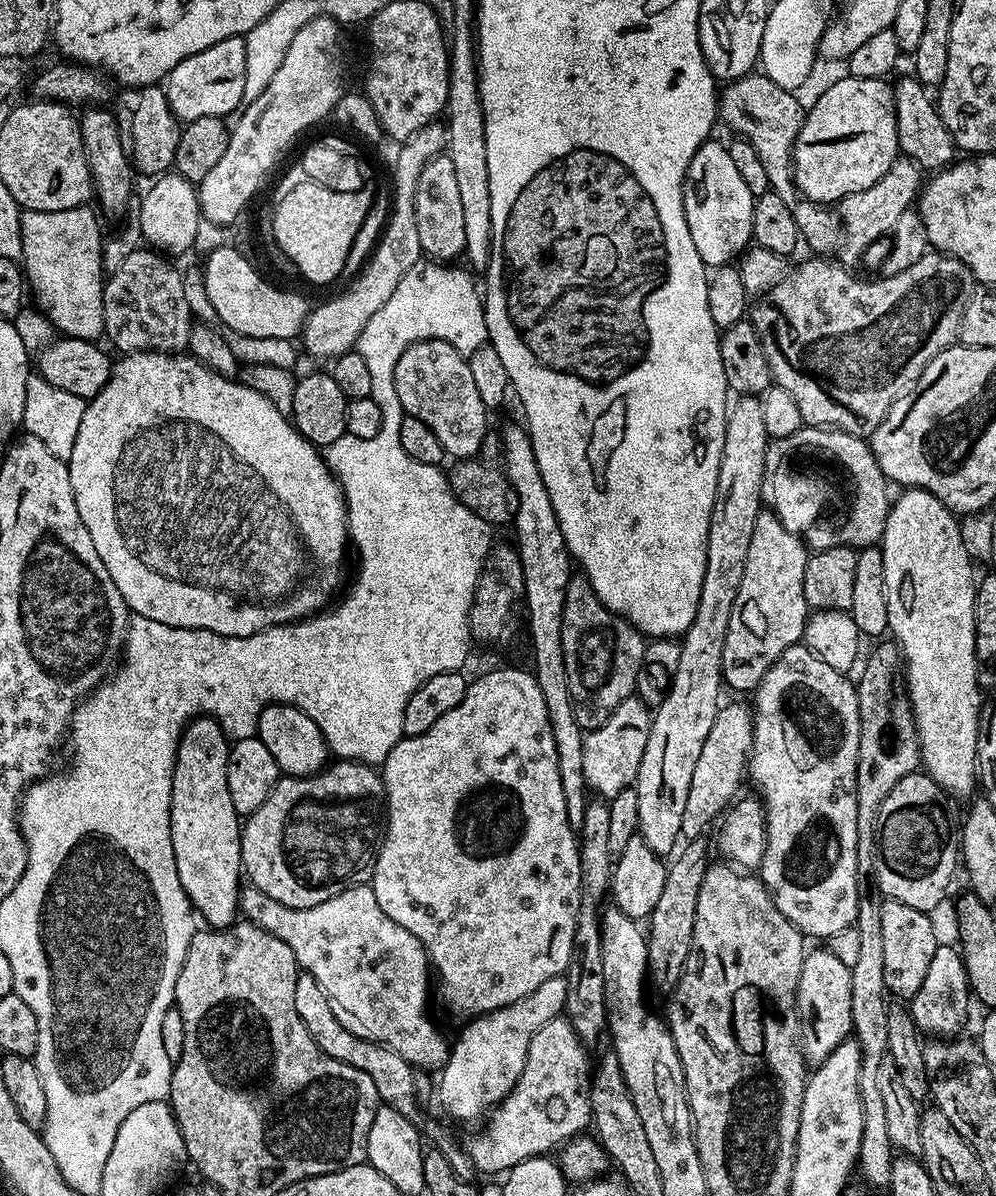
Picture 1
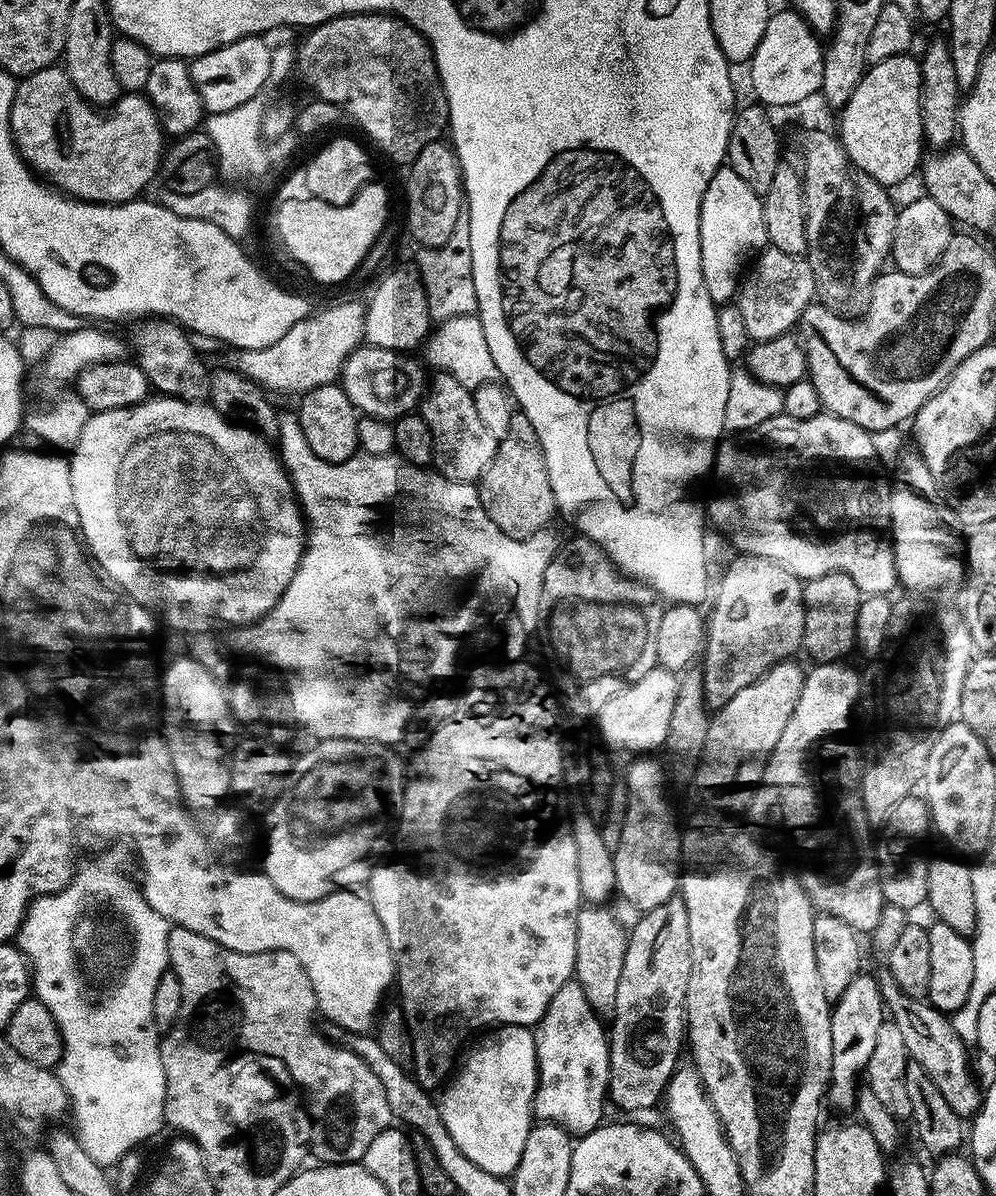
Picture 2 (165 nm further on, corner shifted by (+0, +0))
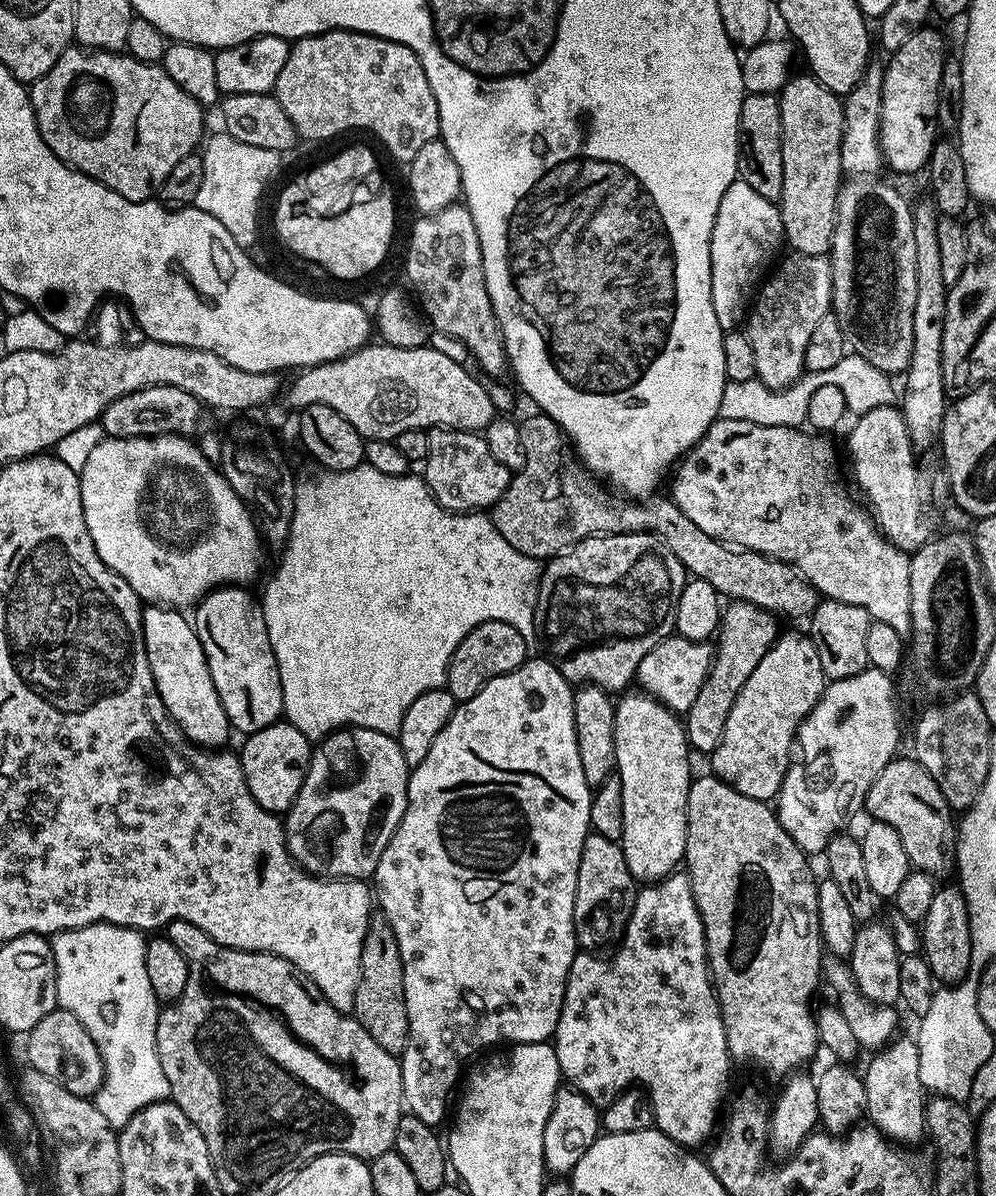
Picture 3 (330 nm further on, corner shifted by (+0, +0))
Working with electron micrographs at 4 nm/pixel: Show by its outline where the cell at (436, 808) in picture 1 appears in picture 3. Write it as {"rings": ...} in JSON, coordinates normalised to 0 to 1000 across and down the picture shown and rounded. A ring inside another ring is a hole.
{"rings":[[[531,550],[531,551],[529,551],[529,552],[527,552],[527,553],[526,553],[526,554],[525,554],[525,555],[522,555],[522,556],[520,556],[520,558],[518,558],[518,559],[517,559],[517,560],[515,560],[515,561],[514,561],[514,562],[509,562],[509,563],[508,563],[508,564],[504,564],[504,564],[503,564],[503,565],[497,565],[497,566],[496,566],[496,567],[495,567],[495,568],[494,568],[494,569],[493,569],[493,569],[492,569],[492,570],[488,570],[488,571],[487,571],[487,572],[486,572],[486,573],[485,573],[485,574],[483,574],[483,575],[482,575],[482,576],[481,576],[481,577],[480,577],[480,580],[476,580],[476,584],[472,584],[472,584],[471,584],[471,585],[467,585],[467,586],[465,586],[465,588],[463,588],[463,589],[462,589],[462,589],[461,589],[461,591],[459,591],[459,594],[458,594],[458,596],[456,596],[456,598],[455,598],[455,599],[454,599],[454,599],[453,599],[453,600],[452,600],[452,604],[448,604],[448,607],[444,607],[444,614],[440,614],[440,617],[436,617],[436,624],[432,624],[432,630],[428,630],[428,635],[426,635],[426,635],[425,635],[425,637],[423,637],[423,639],[422,639],[422,640],[420,640],[420,641],[418,641],[418,642],[416,642],[416,643],[413,643],[413,645],[412,645],[412,648],[411,648],[411,650],[410,650],[410,673],[409,673],[409,674],[408,674],[408,677],[407,677],[407,678],[406,678],[406,683],[405,683],[405,684],[404,684],[404,687],[403,687],[403,688],[402,688],[402,689],[401,689],[401,690],[400,690],[400,691],[398,691],[398,696],[397,696],[397,697],[395,697],[395,699],[394,699],[394,700],[393,700],[393,701],[392,701],[392,704],[391,704],[391,705],[390,705],[390,707],[389,707],[389,707],[388,707],[388,711],[384,711],[384,717],[383,717],[383,718],[382,718],[382,720],[381,720],[381,721],[380,721],[380,724],[379,724],[379,725],[378,725],[378,728],[377,728],[377,730],[376,730],[376,737],[377,737],[377,736],[378,736],[378,742],[377,742],[377,739],[376,739],[376,746],[377,746],[377,748],[378,748],[378,749],[379,749],[379,750],[380,750],[380,759],[381,759],[381,762],[382,762],[382,763],[383,763],[383,763],[384,763],[384,764],[385,764],[385,765],[386,765],[386,766],[387,766],[387,767],[388,767],[388,768],[389,768],[389,769],[390,769],[390,771],[391,771],[391,773],[392,773],[392,774],[393,774],[393,775],[394,775],[394,776],[395,776],[395,779],[396,779],[396,784],[398,784],[398,785],[399,785],[399,789],[400,789],[400,794],[402,794],[402,795],[403,795],[403,803],[404,803],[404,811],[405,811],[405,812],[406,812],[406,818],[407,818],[407,838],[408,838],[408,848],[409,848],[409,849],[410,849],[410,870],[409,870],[409,871],[408,871],[408,872],[407,872],[407,875],[406,875],[406,878],[405,878],[405,880],[403,880],[403,880],[401,880],[401,883],[400,883],[400,885],[401,885],[401,887],[402,887],[402,897],[403,897],[403,898],[404,898],[404,911],[405,911],[405,912],[406,912],[406,925],[407,925],[407,927],[409,927],[409,929],[410,929],[410,930],[411,930],[411,931],[413,931],[413,932],[416,932],[416,933],[419,933],[419,934],[420,934],[420,935],[424,935],[424,938],[428,938],[428,939],[429,939],[429,940],[433,940],[433,941],[435,941],[435,941],[442,941],[442,939],[444,939],[444,938],[445,938],[445,936],[446,936],[446,929],[448,929],[448,928],[449,928],[449,926],[450,926],[450,929],[451,929],[451,926],[452,926],[452,920],[451,920],[451,923],[450,923],[450,913],[449,913],[449,911],[448,911],[448,911],[446,911],[446,909],[448,909],[448,908],[449,908],[449,906],[450,906],[450,902],[452,902],[452,901],[453,901],[453,900],[458,900],[458,899],[460,899],[460,900],[459,900],[459,901],[461,901],[461,900],[462,900],[462,899],[463,899],[463,896],[464,896],[464,894],[465,894],[465,893],[466,893],[466,892],[467,892],[467,890],[466,890],[466,886],[470,886],[470,885],[471,885],[471,886],[470,886],[470,887],[473,887],[473,886],[474,886],[474,885],[475,885],[475,884],[474,884],[474,885],[473,885],[473,883],[474,883],[474,882],[476,882],[476,881],[477,881],[477,880],[482,880],[482,879],[483,879],[483,880],[482,880],[482,880],[485,880],[485,880],[486,880],[486,879],[487,879],[487,878],[490,878],[490,877],[486,877],[486,878],[485,878],[485,876],[490,876],[490,875],[492,875],[492,875],[493,875],[493,873],[502,873],[502,872],[504,872],[504,871],[505,871],[505,870],[510,870],[510,870],[509,870],[509,872],[510,872],[510,873],[511,873],[511,874],[516,874],[516,873],[545,873],[545,872],[547,872],[547,871],[550,871],[550,870],[553,870],[553,870],[554,870],[554,869],[555,869],[555,867],[557,867],[557,865],[558,865],[558,859],[559,859],[559,858],[560,858],[560,851],[561,851],[561,850],[562,850],[562,845],[563,845],[563,844],[564,844],[564,838],[565,838],[565,837],[566,837],[566,832],[567,832],[567,831],[568,831],[568,821],[569,821],[569,820],[570,820],[570,812],[571,812],[571,811],[572,811],[572,808],[573,808],[573,807],[574,807],[574,805],[575,805],[575,804],[576,804],[576,801],[577,801],[577,800],[578,800],[578,799],[579,799],[579,798],[580,798],[580,790],[579,790],[579,788],[578,788],[578,784],[577,784],[577,774],[576,774],[576,744],[577,744],[577,743],[578,743],[578,742],[579,742],[579,741],[580,741],[580,721],[581,721],[581,720],[582,720],[582,718],[583,718],[583,717],[584,717],[584,704],[588,704],[588,701],[589,701],[589,700],[590,700],[590,698],[592,698],[592,693],[593,693],[593,691],[594,691],[594,688],[593,688],[593,687],[592,687],[592,674],[593,674],[593,673],[594,673],[594,664],[595,664],[595,661],[596,661],[596,659],[595,659],[595,656],[593,656],[593,656],[590,656],[590,655],[589,655],[589,654],[588,654],[588,647],[587,647],[587,646],[586,646],[586,645],[585,645],[585,644],[584,644],[584,634],[580,634],[580,620],[579,620],[579,620],[578,620],[578,611],[577,611],[577,610],[576,610],[576,587],[575,587],[575,586],[574,586],[574,579],[575,579],[575,578],[576,578],[576,575],[575,575],[575,573],[573,573],[573,572],[571,572],[571,570],[570,570],[570,569],[569,569],[569,568],[568,568],[568,567],[564,567],[564,564],[563,564],[563,563],[562,563],[562,561],[561,561],[561,560],[560,560],[560,559],[558,559],[558,557],[557,557],[557,554],[555,554],[555,553],[554,553],[554,552],[553,552],[553,551],[550,551],[550,550],[545,550],[545,551],[546,551],[546,552],[537,552],[537,550]]]}

